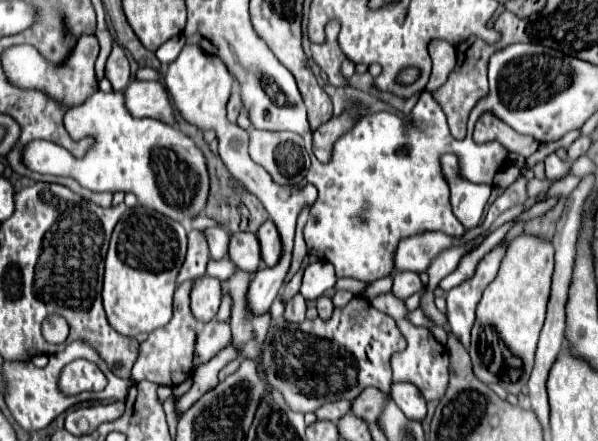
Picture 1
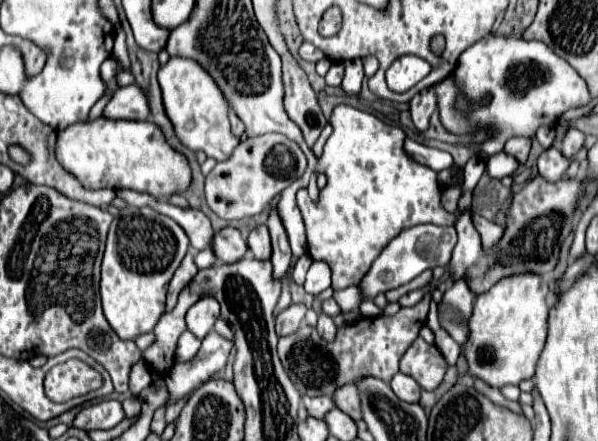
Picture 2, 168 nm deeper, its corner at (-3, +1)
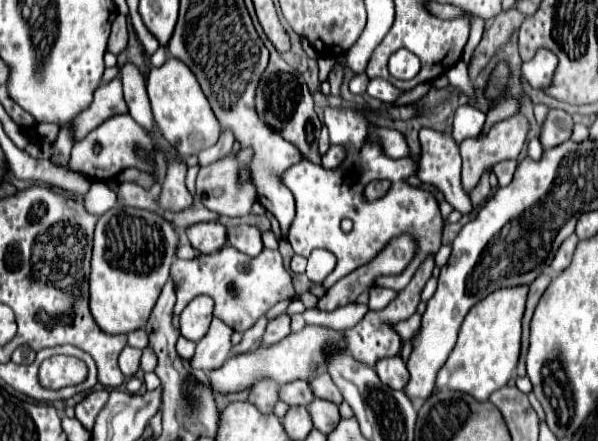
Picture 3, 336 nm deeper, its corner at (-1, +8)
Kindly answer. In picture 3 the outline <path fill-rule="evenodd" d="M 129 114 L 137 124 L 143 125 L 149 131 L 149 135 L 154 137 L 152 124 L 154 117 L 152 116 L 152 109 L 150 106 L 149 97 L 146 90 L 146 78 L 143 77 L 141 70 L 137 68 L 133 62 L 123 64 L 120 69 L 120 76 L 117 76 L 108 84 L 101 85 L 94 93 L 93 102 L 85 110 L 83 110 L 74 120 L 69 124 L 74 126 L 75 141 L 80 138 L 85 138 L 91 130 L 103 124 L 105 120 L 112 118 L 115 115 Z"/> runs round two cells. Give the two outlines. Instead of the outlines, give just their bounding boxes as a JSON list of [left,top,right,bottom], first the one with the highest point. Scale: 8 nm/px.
[[120,62,154,137],[69,76,129,141]]

